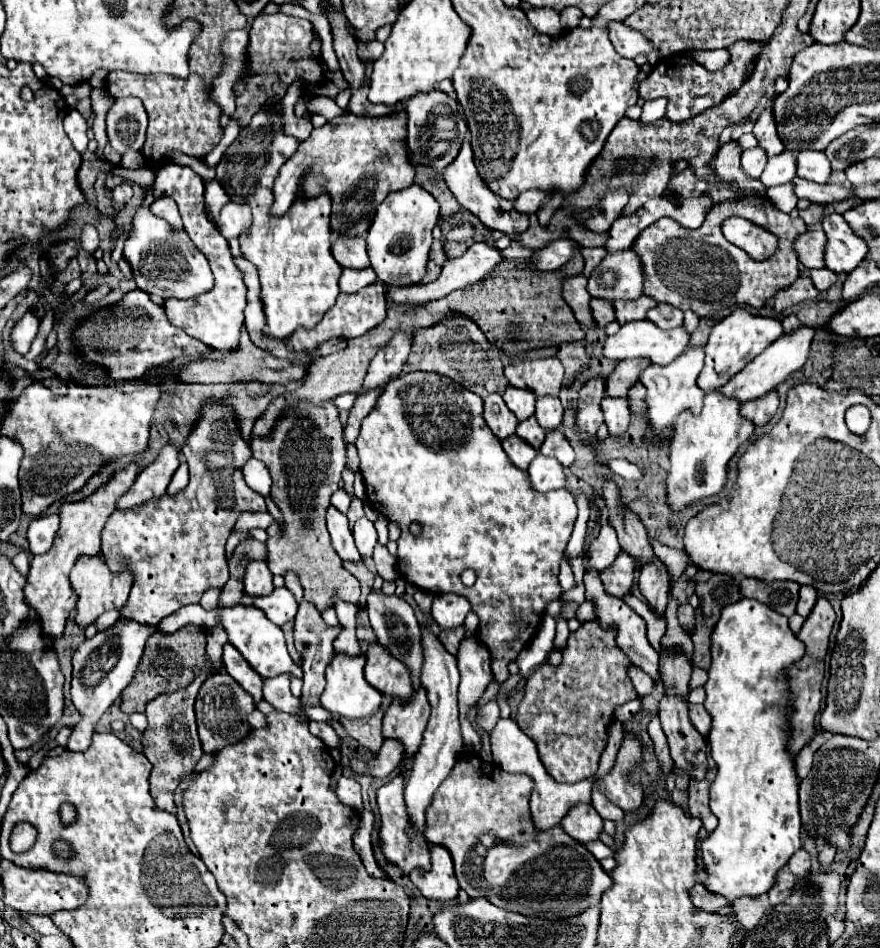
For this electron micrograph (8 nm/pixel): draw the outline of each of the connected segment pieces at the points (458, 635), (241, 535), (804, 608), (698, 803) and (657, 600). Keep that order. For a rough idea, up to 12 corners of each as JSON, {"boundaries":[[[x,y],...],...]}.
{"boundaries":[[[465,627],[443,629],[441,641],[455,655],[459,641],[465,637]],[[234,531],[227,540],[225,551],[230,558],[236,546],[250,538],[249,531]],[[801,585],[797,613],[807,617],[815,605],[817,591]],[[716,771],[689,785],[689,813],[711,833],[709,787]],[[659,559],[641,565],[639,589],[659,615],[669,601],[669,571]]]}

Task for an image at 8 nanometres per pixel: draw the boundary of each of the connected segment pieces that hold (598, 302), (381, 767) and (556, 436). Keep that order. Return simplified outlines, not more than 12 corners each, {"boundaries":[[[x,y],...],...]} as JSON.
{"boundaries":[[[591,299],[597,325],[615,321],[615,307],[605,299]],[[385,739],[371,765],[353,761],[353,771],[383,779],[401,763],[401,741]],[[559,429],[547,431],[539,453],[565,467],[575,459],[573,447]]]}

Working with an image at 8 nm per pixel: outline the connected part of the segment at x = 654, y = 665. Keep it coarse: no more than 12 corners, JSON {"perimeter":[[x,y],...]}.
{"perimeter":[[587,565],[585,597],[597,603],[601,625],[617,625],[617,645],[655,683],[659,653],[645,621],[621,599],[605,593]]}

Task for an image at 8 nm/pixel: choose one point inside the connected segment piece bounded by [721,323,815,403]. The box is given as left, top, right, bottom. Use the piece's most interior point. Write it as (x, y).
(788, 354)

